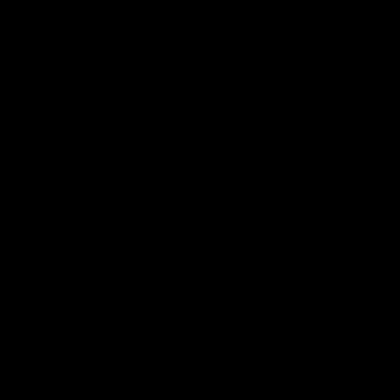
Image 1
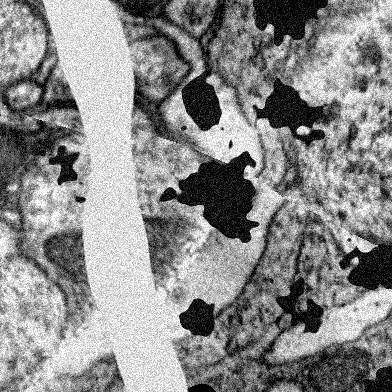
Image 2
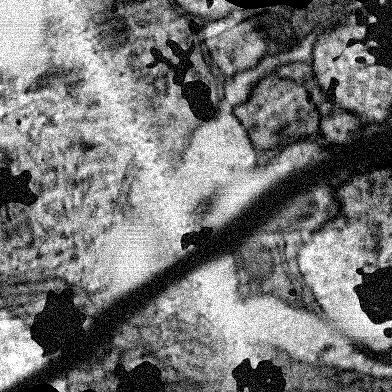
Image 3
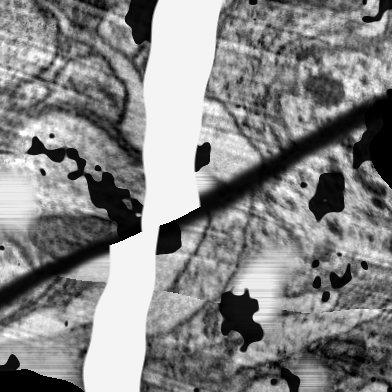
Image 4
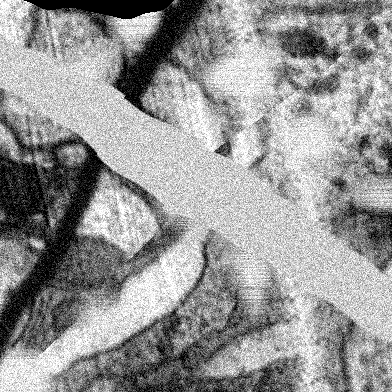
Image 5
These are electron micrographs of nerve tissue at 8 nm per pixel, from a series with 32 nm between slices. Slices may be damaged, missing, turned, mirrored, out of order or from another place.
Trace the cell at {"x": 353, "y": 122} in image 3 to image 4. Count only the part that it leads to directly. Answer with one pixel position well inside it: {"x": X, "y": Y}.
{"x": 28, "y": 95}

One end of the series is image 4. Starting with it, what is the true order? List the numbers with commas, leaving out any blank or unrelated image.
4, 5, 2, 3

